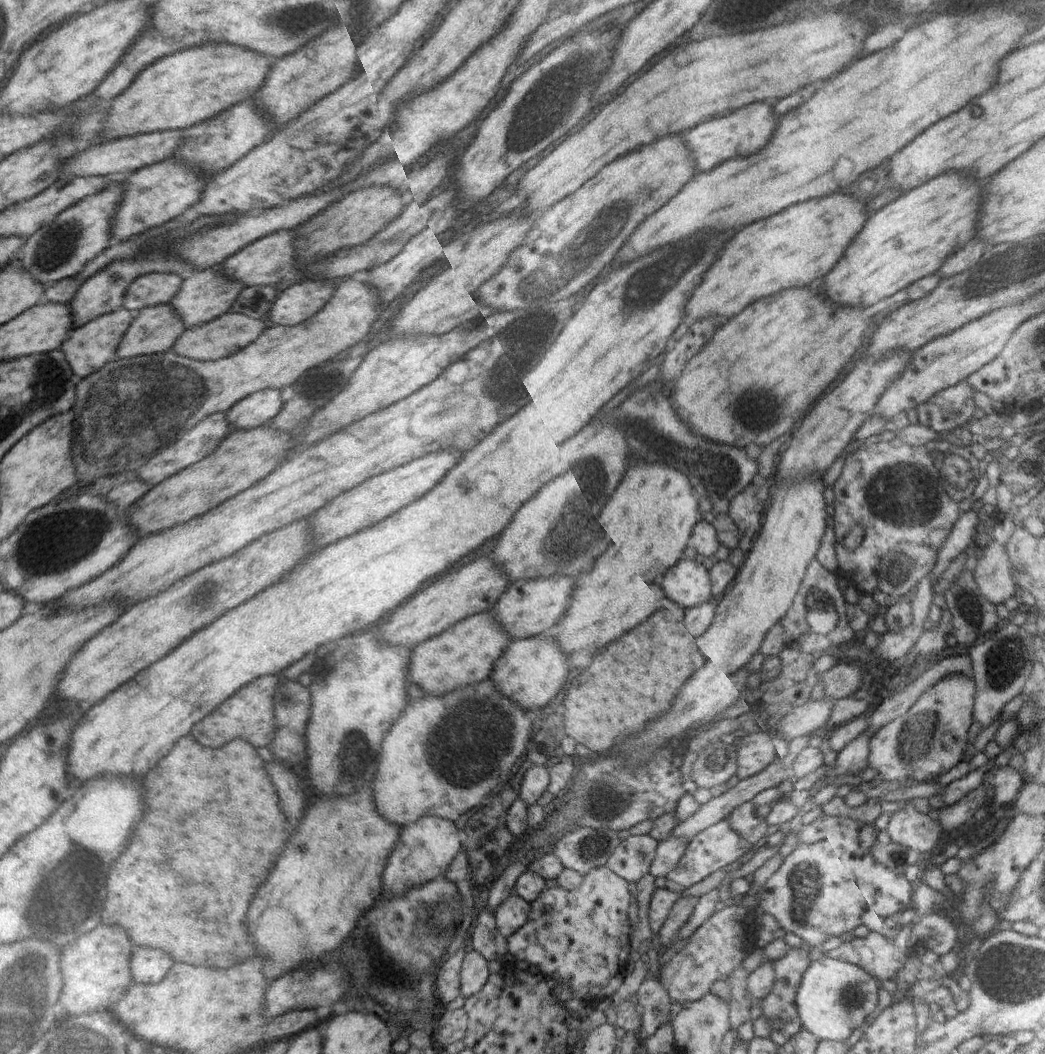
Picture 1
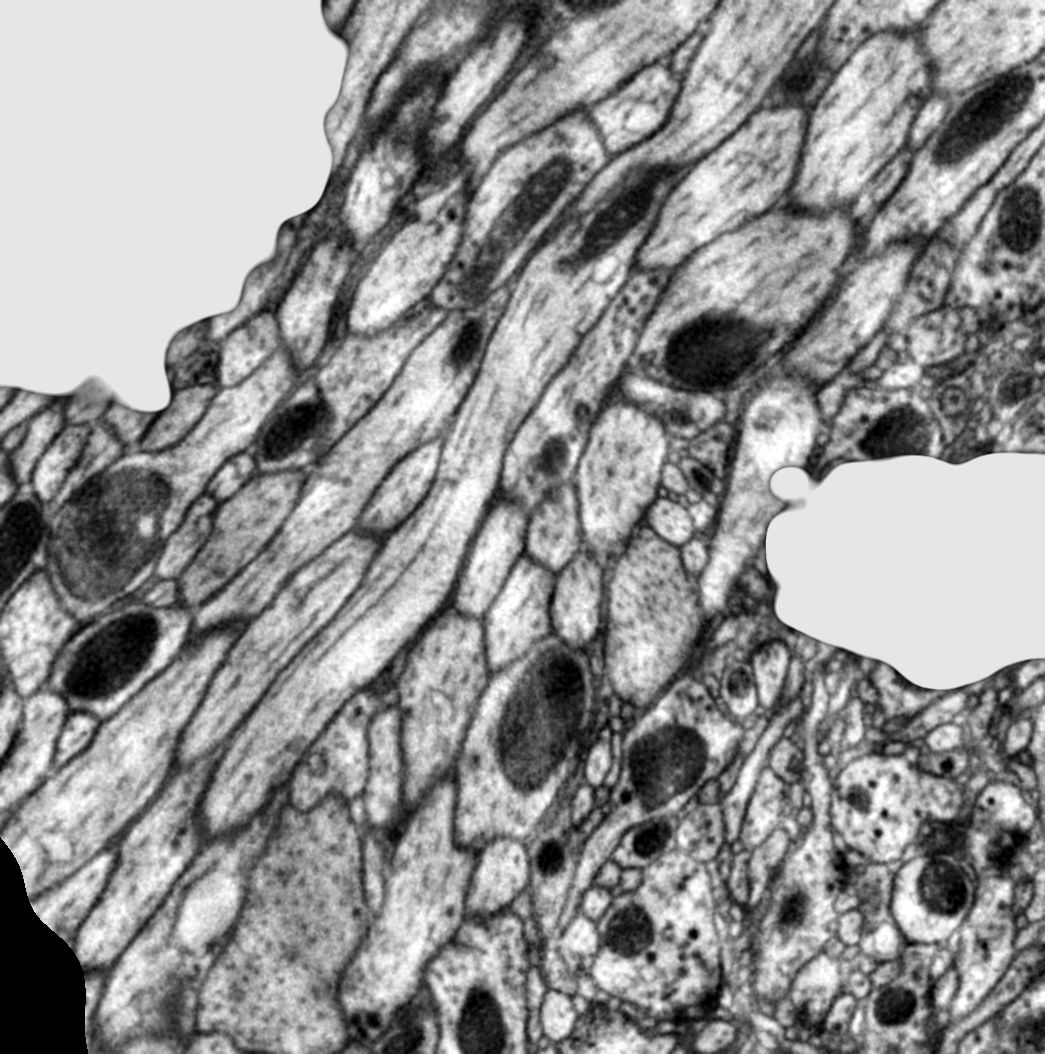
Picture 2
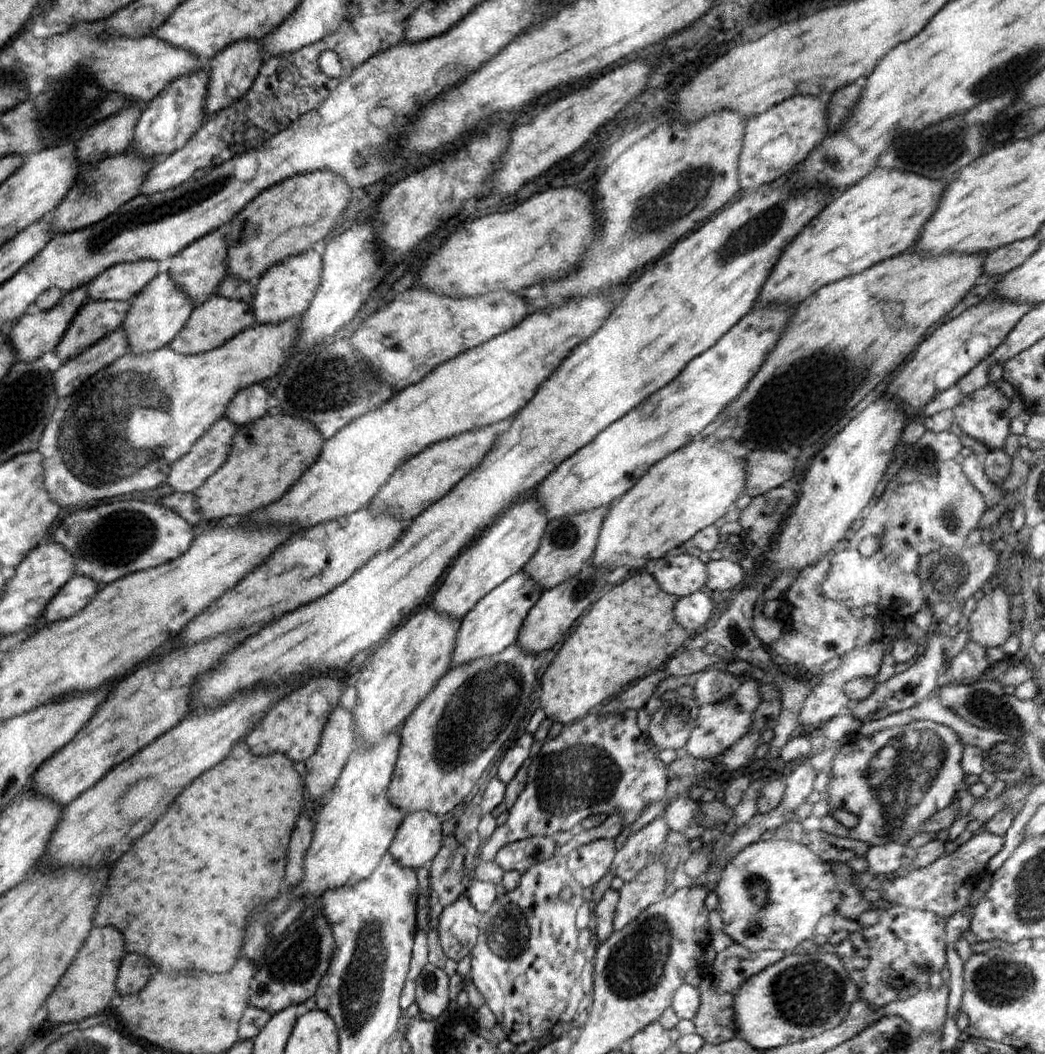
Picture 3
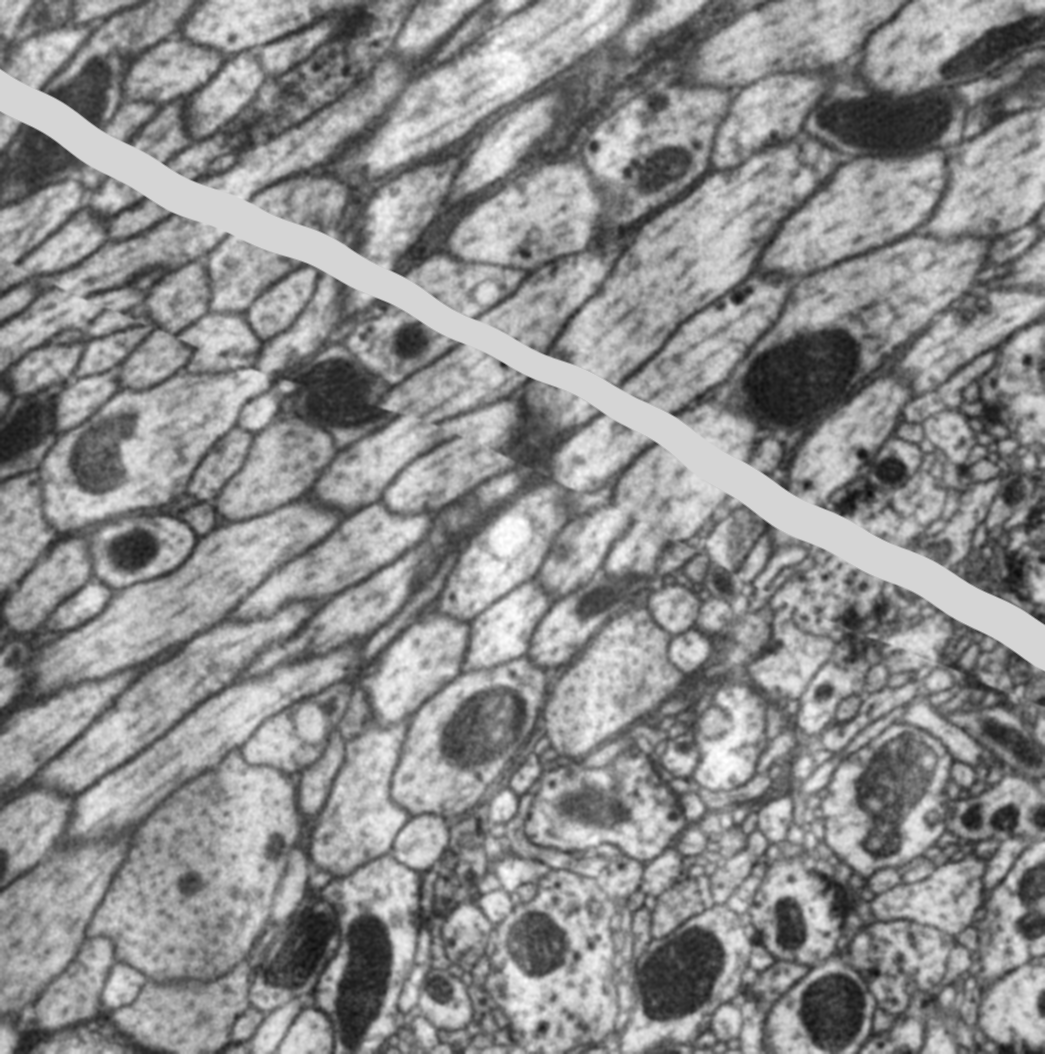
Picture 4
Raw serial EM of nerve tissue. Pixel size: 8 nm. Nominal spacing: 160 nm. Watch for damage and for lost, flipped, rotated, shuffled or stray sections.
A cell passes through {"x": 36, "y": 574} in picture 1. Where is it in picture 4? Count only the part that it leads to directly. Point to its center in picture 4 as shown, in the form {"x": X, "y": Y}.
{"x": 135, "y": 549}

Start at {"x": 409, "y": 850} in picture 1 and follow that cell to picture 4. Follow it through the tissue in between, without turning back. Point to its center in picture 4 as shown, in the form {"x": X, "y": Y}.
{"x": 425, "y": 840}

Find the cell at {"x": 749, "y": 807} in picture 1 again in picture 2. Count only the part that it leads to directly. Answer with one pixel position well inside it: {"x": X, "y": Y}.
{"x": 787, "y": 760}

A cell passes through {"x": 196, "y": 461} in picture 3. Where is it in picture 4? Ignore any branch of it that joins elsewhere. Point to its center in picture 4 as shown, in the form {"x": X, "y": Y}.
{"x": 226, "y": 458}

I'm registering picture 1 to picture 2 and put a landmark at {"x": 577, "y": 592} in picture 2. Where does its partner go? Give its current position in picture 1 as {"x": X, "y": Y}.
{"x": 554, "y": 647}

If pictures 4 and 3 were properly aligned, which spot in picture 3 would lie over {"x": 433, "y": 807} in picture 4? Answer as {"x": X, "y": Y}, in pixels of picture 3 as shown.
{"x": 432, "y": 793}

